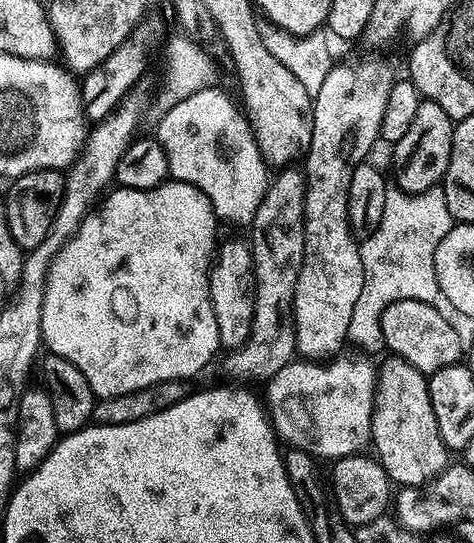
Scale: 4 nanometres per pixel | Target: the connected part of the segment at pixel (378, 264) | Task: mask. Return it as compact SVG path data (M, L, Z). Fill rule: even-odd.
M441 185L418 193L410 193L399 188L387 189L384 196L384 216L380 216L380 224L360 246L364 264L364 288L360 288L360 297L356 300L356 308L352 311L352 320L348 320L348 342L351 347L354 345L360 350L358 352L365 352L367 355L378 349L381 351L385 347L382 314L392 304L400 300L420 300L431 304L439 301L434 257L440 240L444 240L444 236L453 225L455 220L448 212L446 192Z

